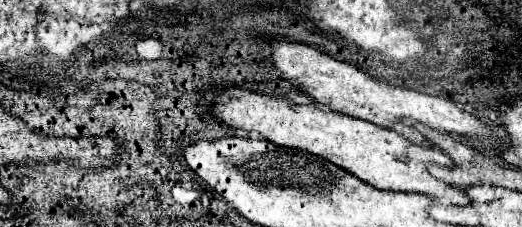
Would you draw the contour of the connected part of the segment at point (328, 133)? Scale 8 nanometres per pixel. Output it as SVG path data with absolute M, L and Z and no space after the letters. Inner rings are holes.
M227 88L225 92L221 92L217 96L213 114L233 128L239 128L245 132L261 132L269 142L277 146L299 148L309 154L323 156L329 162L349 170L351 174L355 174L357 178L369 182L379 190L421 192L441 202L459 204L459 206L467 206L471 202L467 196L467 190L445 184L429 174L431 164L437 164L443 168L455 166L447 154L443 154L441 150L411 144L401 134L381 128L373 122L339 114L315 104L297 106L287 100L275 100L271 96L247 92L241 88Z

